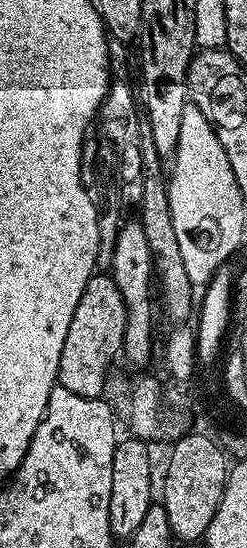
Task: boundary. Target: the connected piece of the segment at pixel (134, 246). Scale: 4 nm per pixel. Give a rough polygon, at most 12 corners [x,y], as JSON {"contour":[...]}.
{"contour":[[140,220],[115,241],[111,276],[126,305],[126,350],[153,345],[155,285]]}

